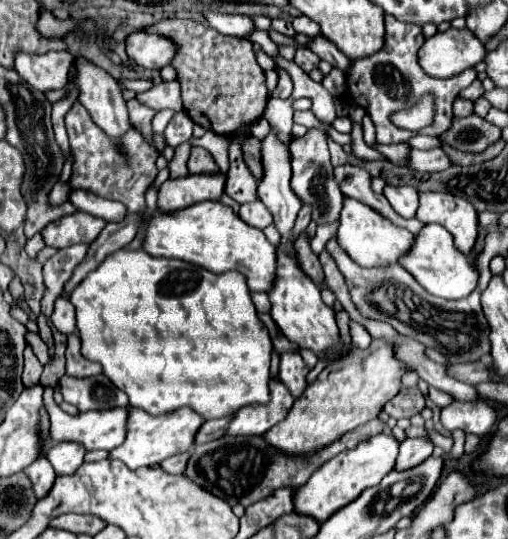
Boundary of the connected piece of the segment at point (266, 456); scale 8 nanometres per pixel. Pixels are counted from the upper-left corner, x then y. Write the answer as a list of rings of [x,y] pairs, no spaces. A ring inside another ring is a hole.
[[[373,419],[349,433],[345,433],[339,441],[335,441],[331,447],[327,447],[323,453],[311,457],[309,461],[305,459],[291,459],[285,453],[273,449],[271,445],[267,445],[263,441],[263,437],[223,437],[223,439],[215,439],[209,441],[205,445],[197,445],[191,451],[189,457],[189,465],[185,469],[185,475],[189,479],[193,479],[197,485],[201,485],[203,489],[215,493],[217,497],[227,499],[227,503],[233,507],[235,503],[241,503],[243,507],[249,507],[253,503],[257,503],[259,499],[269,497],[275,489],[281,487],[299,487],[303,485],[309,475],[327,459],[335,457],[341,451],[347,449],[355,449],[361,441],[365,441],[365,437],[377,435],[381,433],[381,421]],[[275,473],[277,473],[277,483],[275,483]]]

